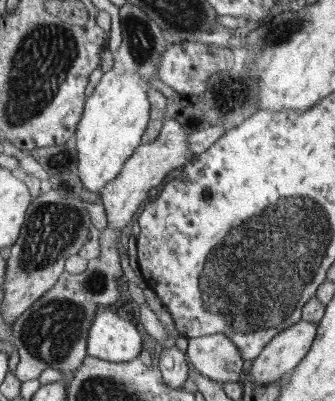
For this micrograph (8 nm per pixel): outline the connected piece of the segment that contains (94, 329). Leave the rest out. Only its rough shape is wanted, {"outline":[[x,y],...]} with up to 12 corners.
{"outline":[[99,310],[87,351],[108,362],[134,361],[140,332],[118,313]]}

